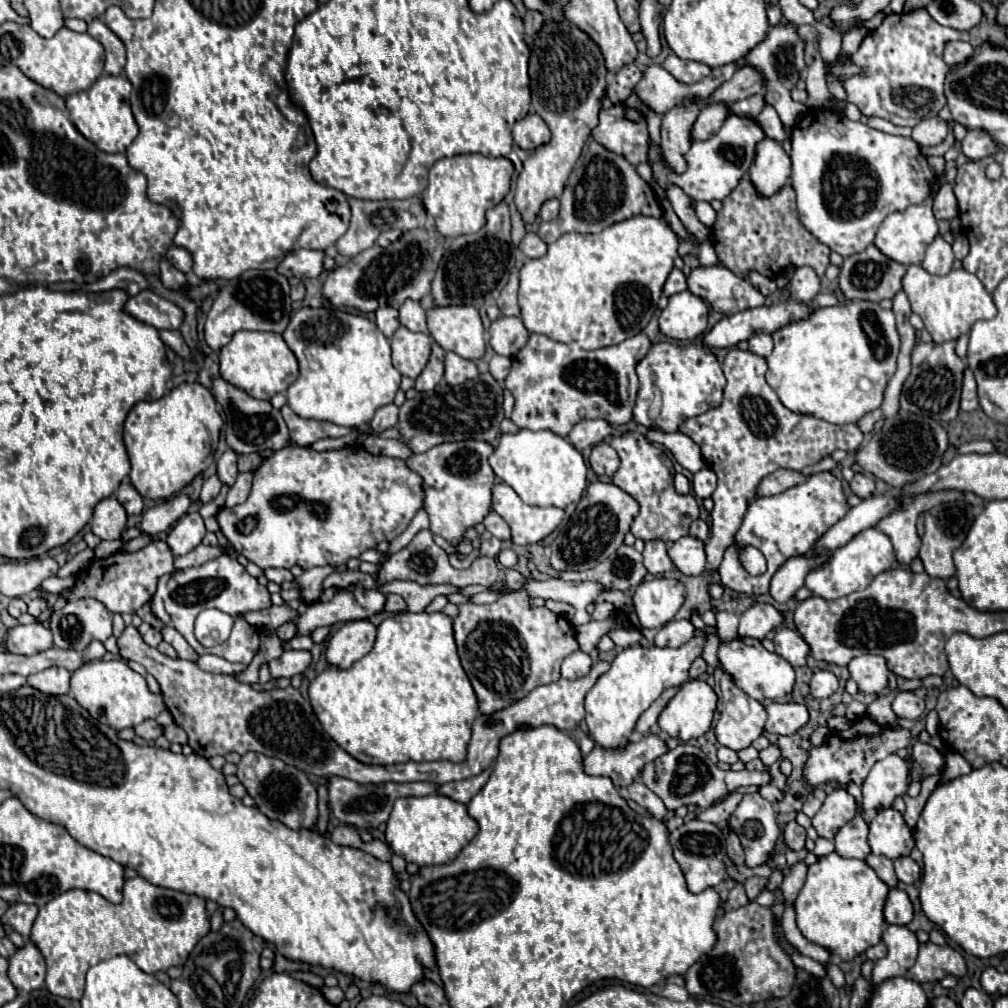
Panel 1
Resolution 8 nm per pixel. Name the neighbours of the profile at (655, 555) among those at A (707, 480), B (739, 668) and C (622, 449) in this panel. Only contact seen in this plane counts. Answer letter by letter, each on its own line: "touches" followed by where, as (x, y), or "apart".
A: apart
B: apart
C: touches (658, 539)

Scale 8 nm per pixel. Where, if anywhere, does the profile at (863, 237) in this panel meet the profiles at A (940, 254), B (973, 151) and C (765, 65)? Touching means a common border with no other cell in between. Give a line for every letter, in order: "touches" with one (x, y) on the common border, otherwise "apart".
A: apart
B: apart
C: touches (800, 118)

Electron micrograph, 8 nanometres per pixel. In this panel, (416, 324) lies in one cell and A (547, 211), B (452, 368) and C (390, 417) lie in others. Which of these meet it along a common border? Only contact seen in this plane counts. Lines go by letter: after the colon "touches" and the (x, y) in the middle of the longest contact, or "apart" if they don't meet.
A: apart
B: apart
C: apart

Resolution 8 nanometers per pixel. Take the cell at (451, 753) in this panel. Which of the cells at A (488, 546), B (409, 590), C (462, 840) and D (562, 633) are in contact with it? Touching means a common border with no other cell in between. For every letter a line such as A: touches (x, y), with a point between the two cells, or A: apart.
A: apart
B: touches (415, 612)
C: apart
D: touches (463, 667)

